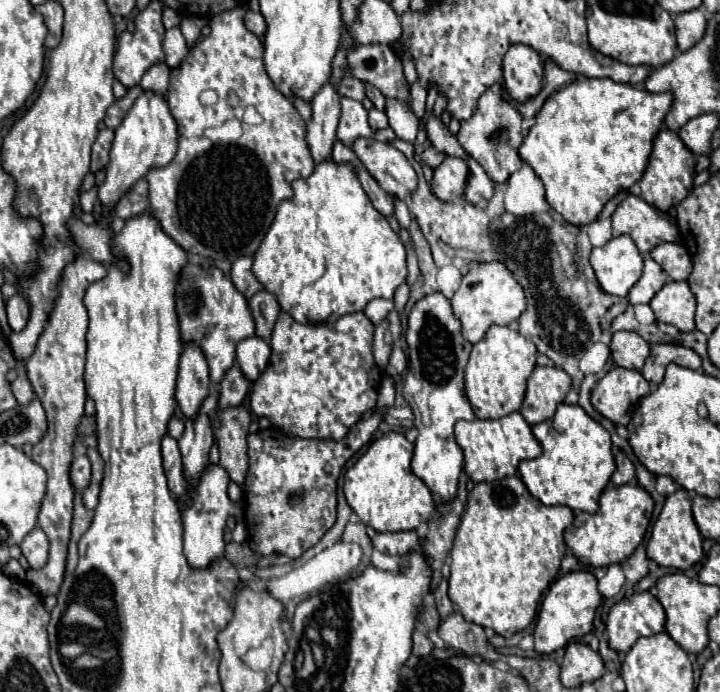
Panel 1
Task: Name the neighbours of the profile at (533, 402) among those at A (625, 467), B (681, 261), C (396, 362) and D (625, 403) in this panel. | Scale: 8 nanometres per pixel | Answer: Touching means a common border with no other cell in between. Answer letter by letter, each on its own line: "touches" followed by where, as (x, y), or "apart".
A: apart
B: apart
C: apart
D: apart

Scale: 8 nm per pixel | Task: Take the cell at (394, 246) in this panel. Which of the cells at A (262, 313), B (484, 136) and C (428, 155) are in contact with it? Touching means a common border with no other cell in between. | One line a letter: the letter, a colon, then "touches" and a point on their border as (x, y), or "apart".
A: touches (274, 297)
B: apart
C: apart

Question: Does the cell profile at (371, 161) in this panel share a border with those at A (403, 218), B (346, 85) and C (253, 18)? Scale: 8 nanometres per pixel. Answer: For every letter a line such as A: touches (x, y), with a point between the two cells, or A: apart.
A: touches (400, 198)
B: apart
C: apart

